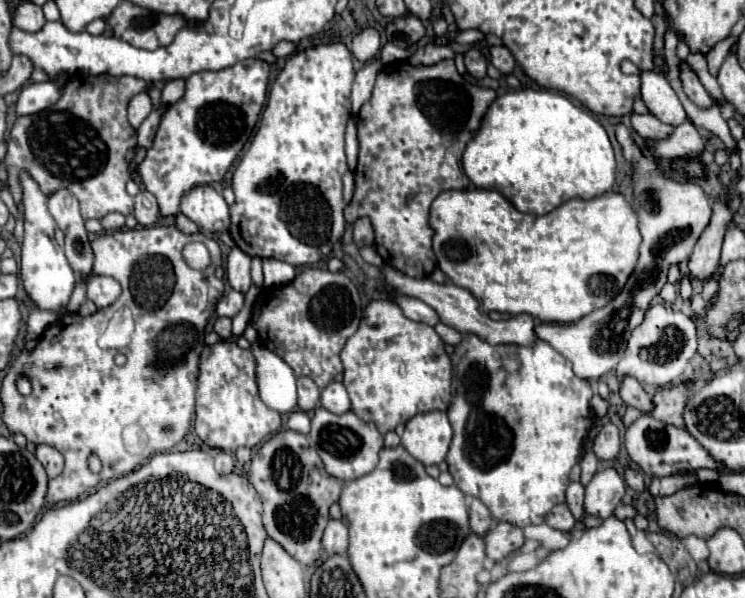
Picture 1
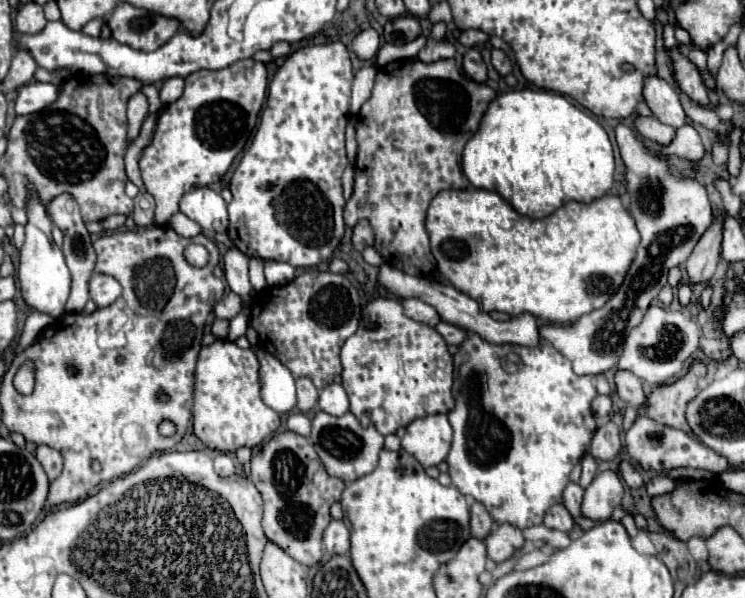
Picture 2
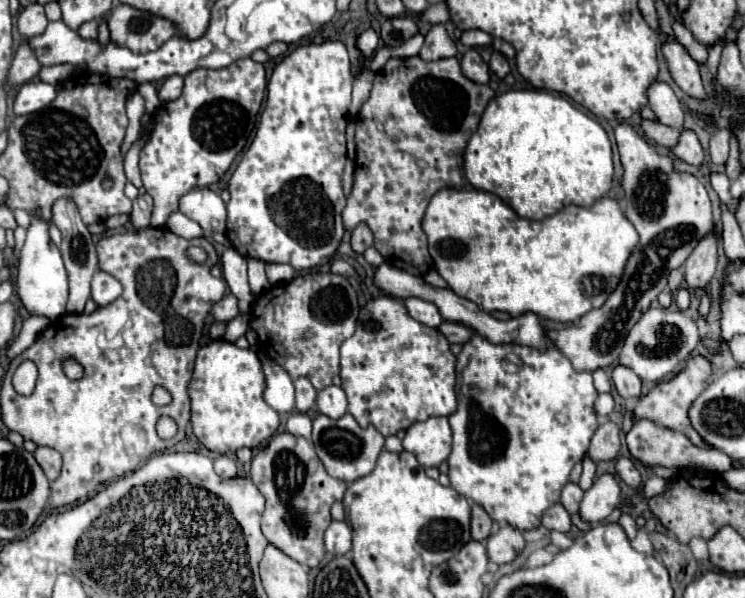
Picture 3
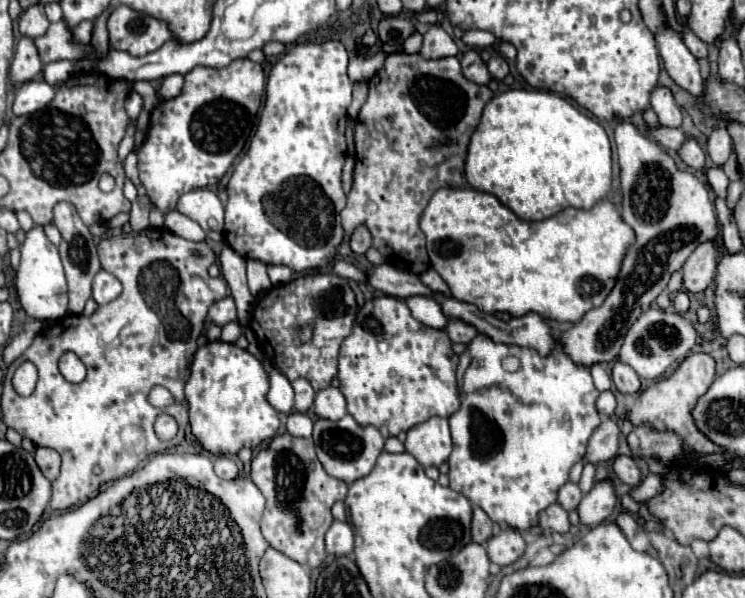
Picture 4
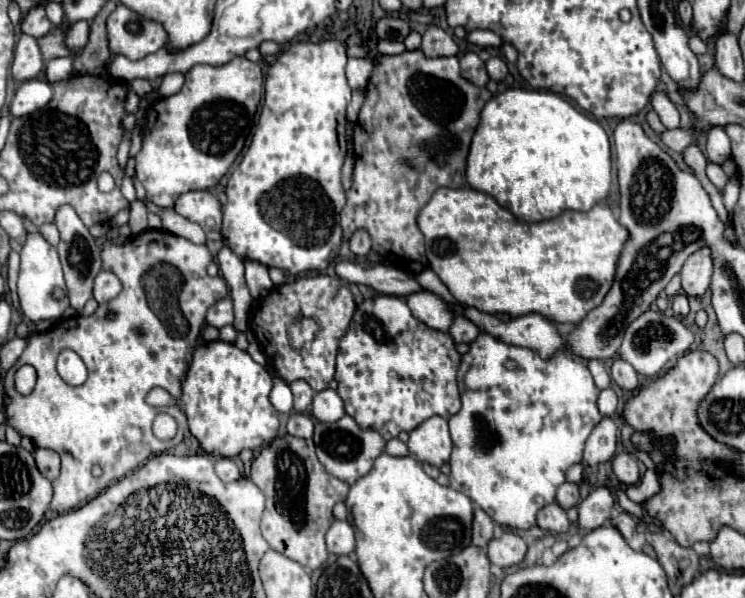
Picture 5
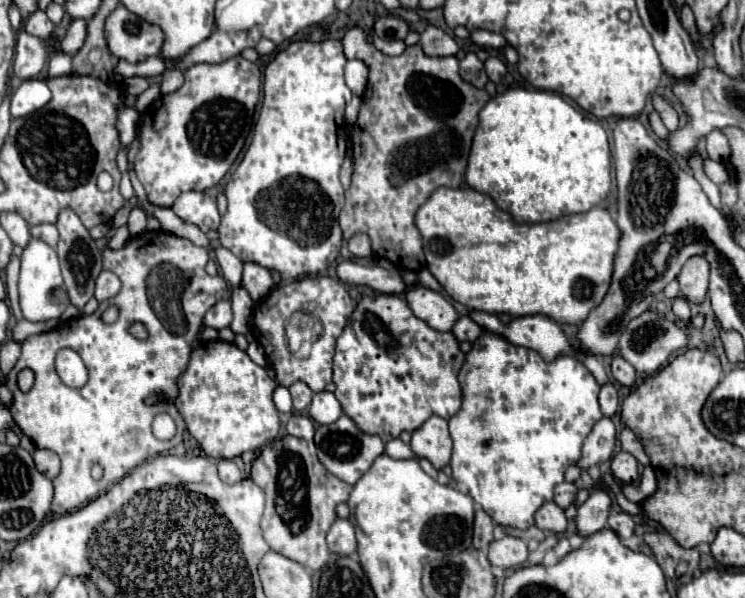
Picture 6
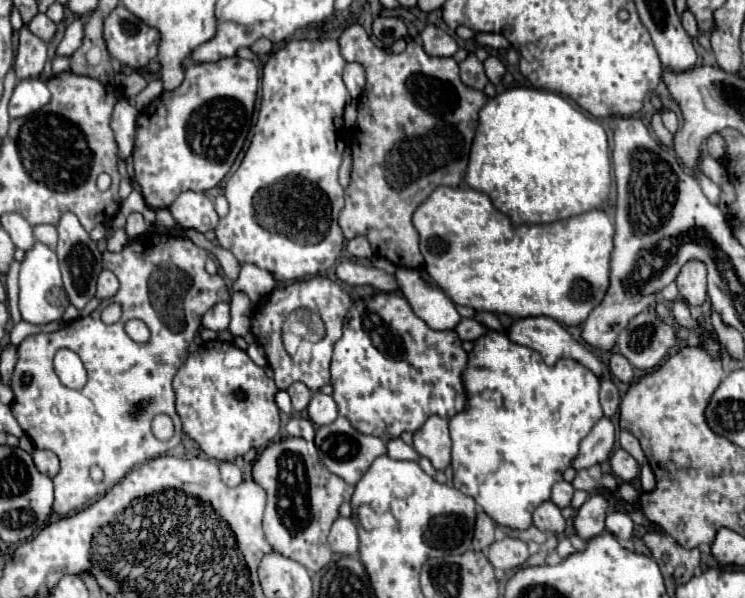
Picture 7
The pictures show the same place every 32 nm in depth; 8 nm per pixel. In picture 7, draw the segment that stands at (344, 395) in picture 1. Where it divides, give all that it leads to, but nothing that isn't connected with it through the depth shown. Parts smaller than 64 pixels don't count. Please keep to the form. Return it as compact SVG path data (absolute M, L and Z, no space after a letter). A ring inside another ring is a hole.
M316 392L308 404L308 416L314 424L324 426L324 424L332 424L338 418L338 408L336 402L332 400L330 394L322 394Z

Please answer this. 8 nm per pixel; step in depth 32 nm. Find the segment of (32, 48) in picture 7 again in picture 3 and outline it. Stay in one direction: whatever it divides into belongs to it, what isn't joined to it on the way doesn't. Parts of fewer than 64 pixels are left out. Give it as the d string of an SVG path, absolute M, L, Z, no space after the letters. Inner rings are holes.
M22 42L14 54L14 60L12 60L12 66L10 66L10 72L8 72L8 78L6 78L6 84L10 88L16 88L20 84L26 84L30 80L36 78L40 70L40 64L32 52L32 48L28 46L28 42Z

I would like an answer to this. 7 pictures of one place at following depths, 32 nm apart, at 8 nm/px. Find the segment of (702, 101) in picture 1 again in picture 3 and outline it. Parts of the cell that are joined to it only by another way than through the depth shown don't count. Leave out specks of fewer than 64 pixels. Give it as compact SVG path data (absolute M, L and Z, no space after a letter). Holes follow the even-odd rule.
M660 34L660 40L662 40L662 52L668 60L668 68L670 68L674 82L688 96L692 96L696 100L706 100L706 90L704 90L704 84L702 84L702 78L700 78L698 64L690 58L686 48L682 44L678 44L676 38L668 44L664 34Z

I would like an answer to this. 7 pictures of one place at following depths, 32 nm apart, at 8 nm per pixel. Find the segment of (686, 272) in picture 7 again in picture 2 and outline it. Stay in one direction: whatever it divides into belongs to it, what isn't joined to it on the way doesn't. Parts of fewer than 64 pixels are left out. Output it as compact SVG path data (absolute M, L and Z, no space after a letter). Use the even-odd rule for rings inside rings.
M722 210L712 226L704 232L704 236L698 240L696 248L692 250L688 262L686 262L686 272L688 272L688 282L690 284L696 284L696 282L702 282L702 284L708 284L716 266L718 266L718 260L720 260L720 244L722 244L722 228L724 228L724 216L726 212Z

